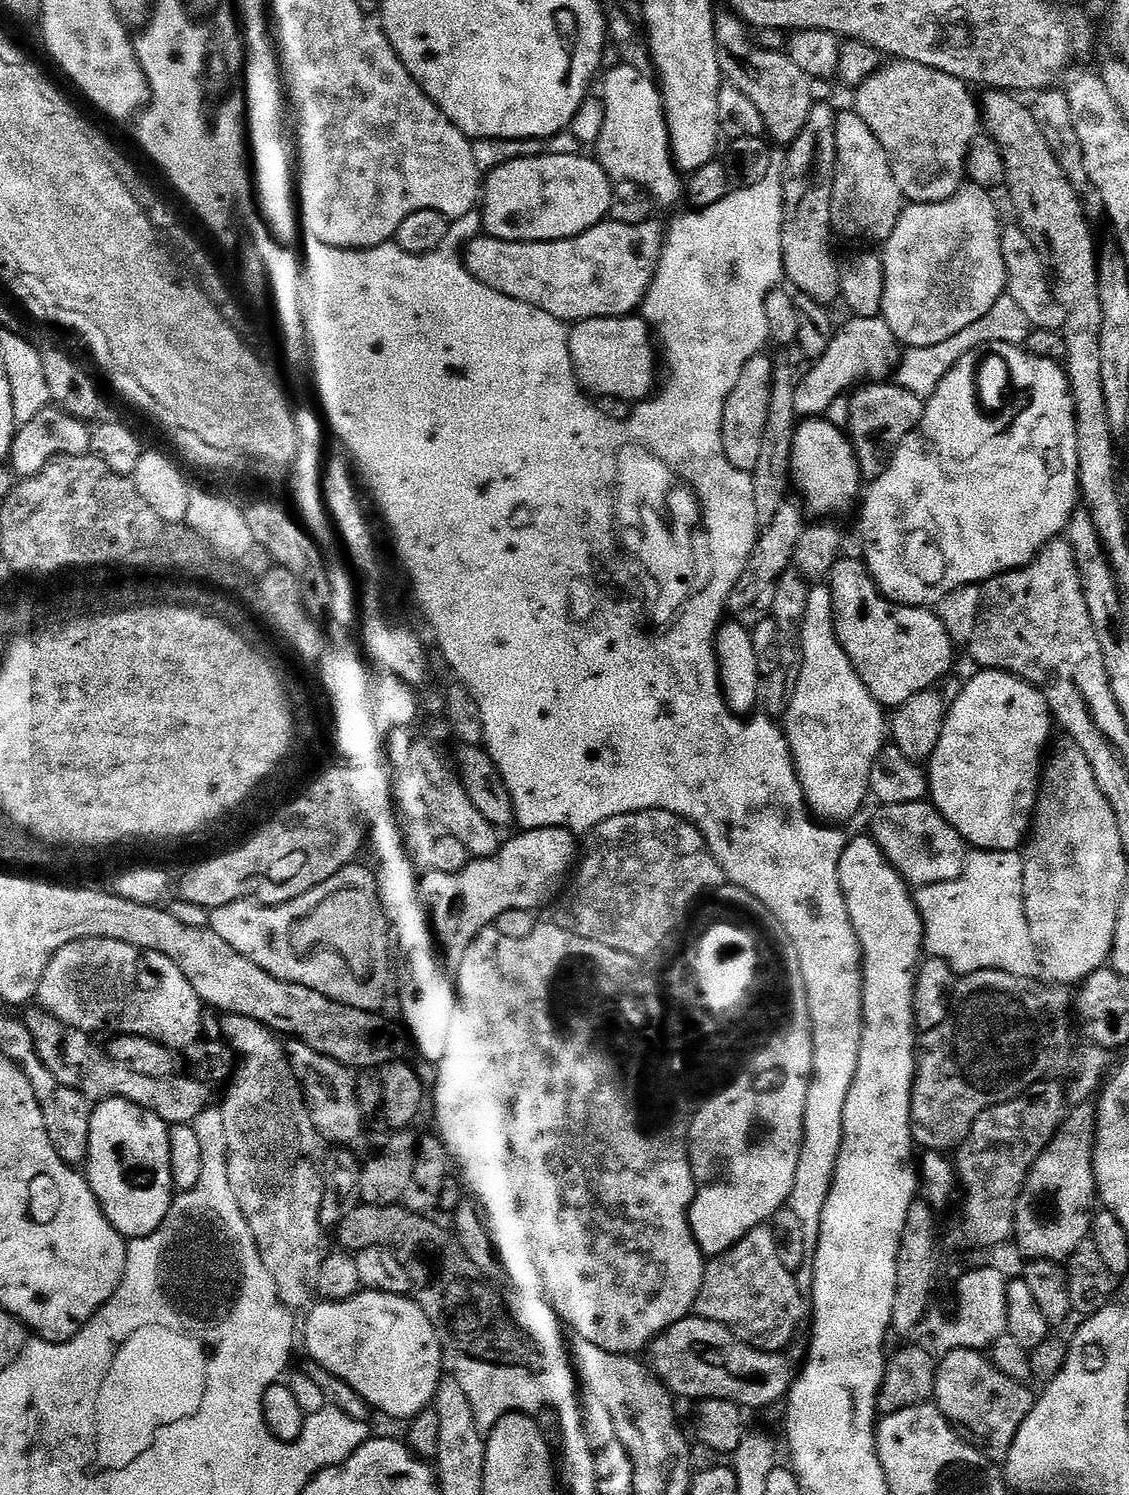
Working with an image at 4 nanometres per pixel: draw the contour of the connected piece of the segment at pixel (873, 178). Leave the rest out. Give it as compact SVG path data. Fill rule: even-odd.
M855 110L849 112L840 112L836 117L836 173L834 174L834 186L832 187L832 230L837 237L845 236L848 240L865 240L865 245L880 246L884 241L890 238L890 234L894 234L894 226L898 226L898 218L903 214L906 207L906 201L902 190L898 186L898 182L892 173L892 160L886 154L886 150L882 146L882 142L878 142L878 138L874 134L874 130L870 130L870 126L866 124L863 118Z

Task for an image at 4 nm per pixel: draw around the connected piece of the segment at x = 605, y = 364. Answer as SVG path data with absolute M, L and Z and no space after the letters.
M639 315L579 321L570 332L570 354L580 387L593 397L643 402L657 387L658 352L654 347L654 332Z

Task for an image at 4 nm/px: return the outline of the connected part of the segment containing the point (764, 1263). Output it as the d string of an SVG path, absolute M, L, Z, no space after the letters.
M775 1227L755 1228L730 1250L707 1261L695 1315L726 1326L752 1348L783 1353L784 1347L795 1338L804 1316L806 1320L806 1292L800 1289L796 1279L797 1273L782 1262L780 1238Z

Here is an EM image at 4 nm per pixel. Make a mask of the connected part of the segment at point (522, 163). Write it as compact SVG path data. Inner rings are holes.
M588 154L520 157L487 173L482 184L482 228L506 242L572 240L595 224L605 223L612 210L613 187L608 171Z

